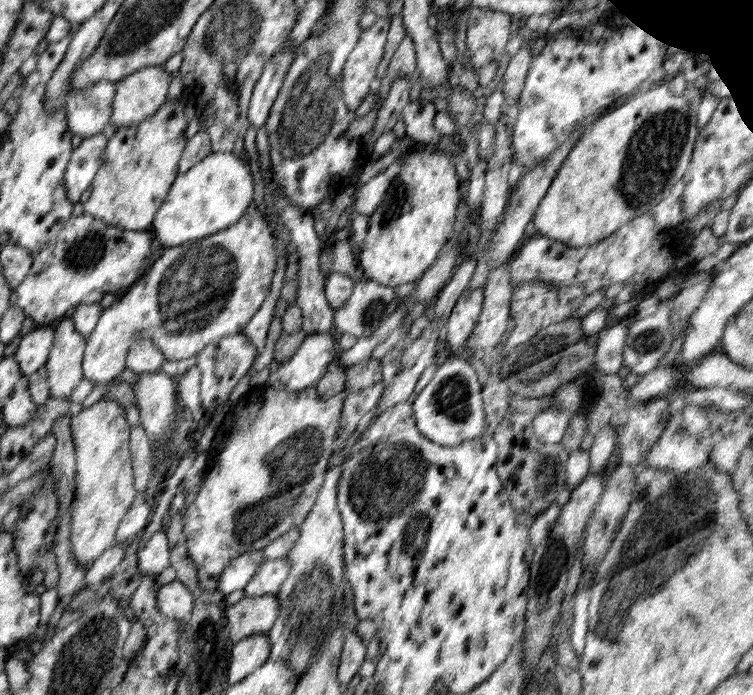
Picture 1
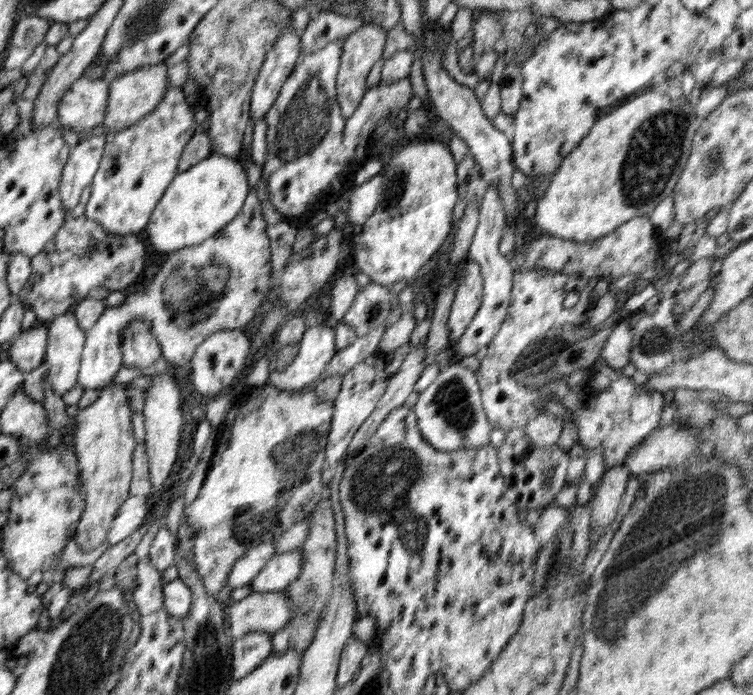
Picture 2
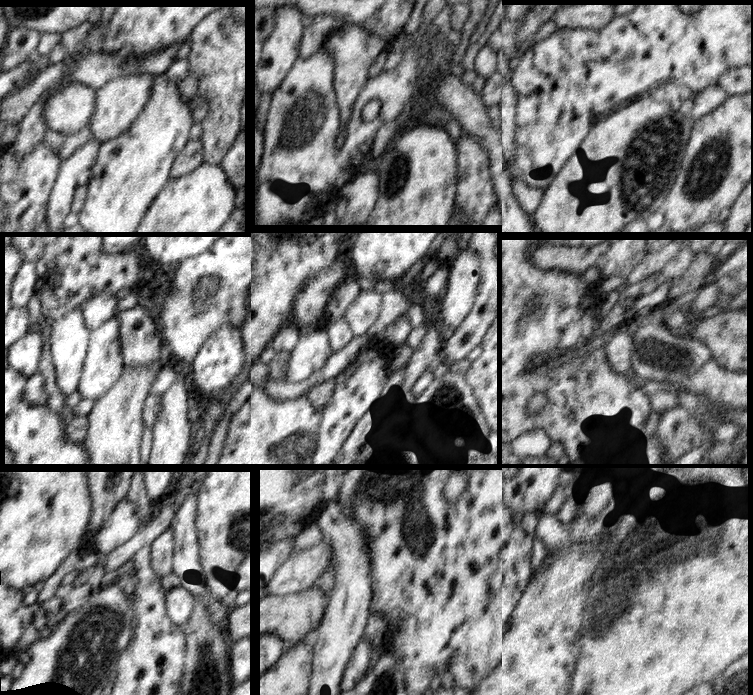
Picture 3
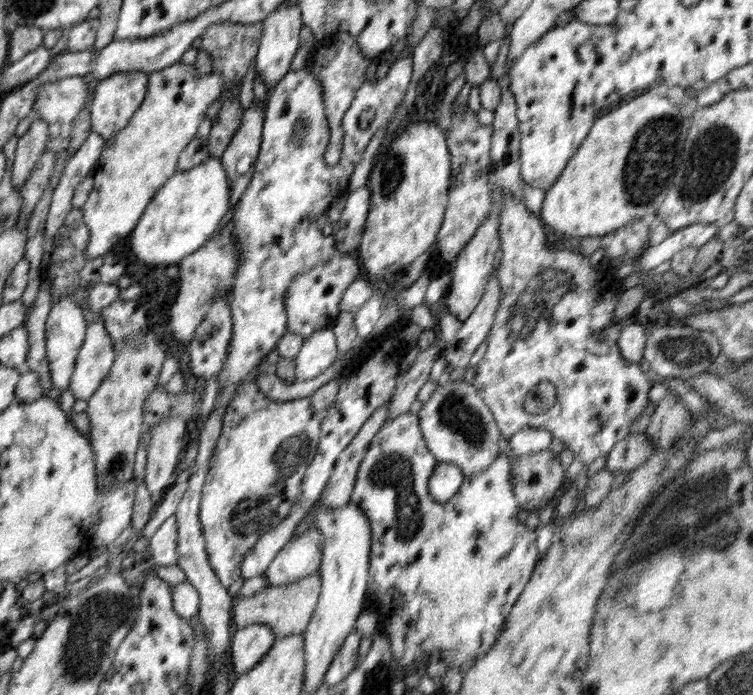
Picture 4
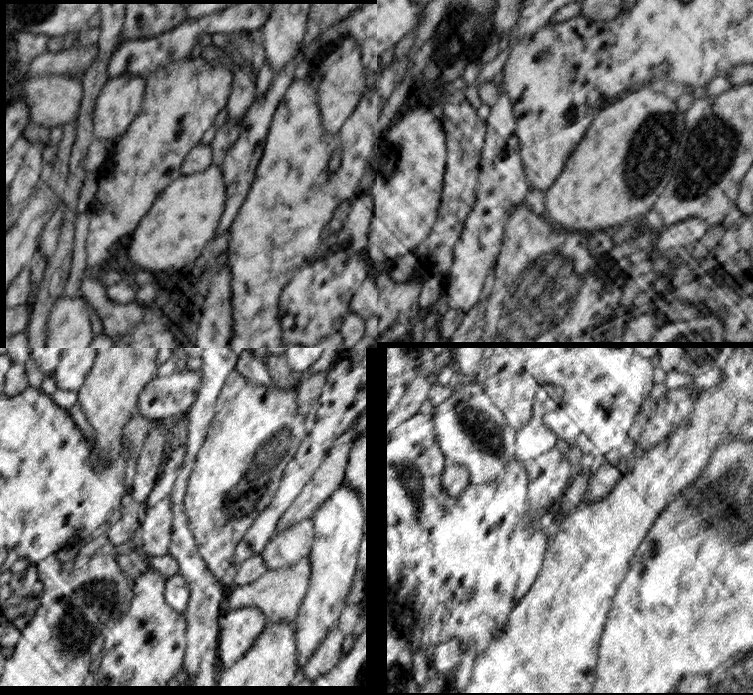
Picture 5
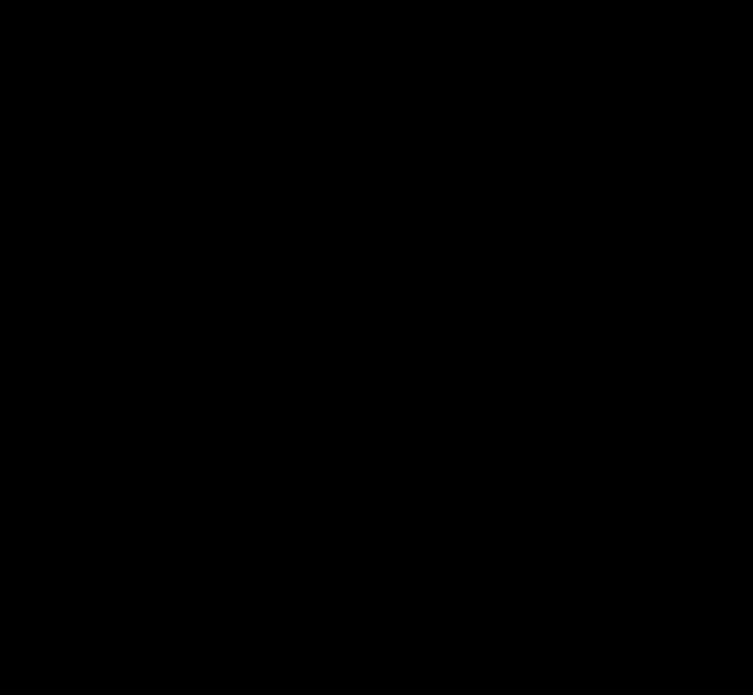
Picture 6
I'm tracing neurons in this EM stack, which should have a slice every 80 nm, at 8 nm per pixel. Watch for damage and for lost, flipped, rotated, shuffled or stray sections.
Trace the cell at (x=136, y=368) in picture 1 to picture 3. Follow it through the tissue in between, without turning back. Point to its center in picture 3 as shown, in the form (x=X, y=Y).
(x=141, y=343)

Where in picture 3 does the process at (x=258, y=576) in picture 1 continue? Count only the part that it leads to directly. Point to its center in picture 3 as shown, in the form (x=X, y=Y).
(x=302, y=570)

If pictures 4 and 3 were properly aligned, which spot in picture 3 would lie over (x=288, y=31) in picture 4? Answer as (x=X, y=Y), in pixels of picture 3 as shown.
(x=291, y=24)

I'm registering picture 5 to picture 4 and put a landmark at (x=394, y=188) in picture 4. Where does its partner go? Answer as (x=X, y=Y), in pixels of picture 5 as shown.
(x=393, y=182)

